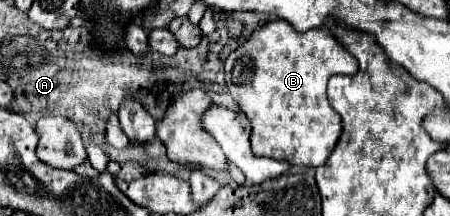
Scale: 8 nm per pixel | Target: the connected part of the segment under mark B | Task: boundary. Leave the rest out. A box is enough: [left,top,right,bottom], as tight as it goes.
[226,19,358,167]

